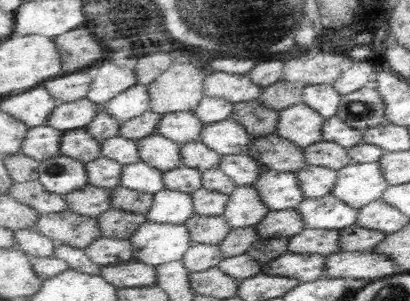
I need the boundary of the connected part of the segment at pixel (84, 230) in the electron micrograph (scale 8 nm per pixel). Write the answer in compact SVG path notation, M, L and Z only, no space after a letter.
M65 210L62 213L42 215L33 230L52 238L60 245L84 249L102 238L98 218Z

